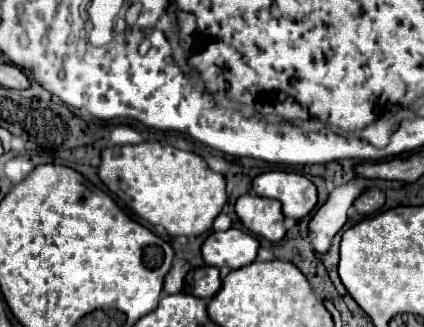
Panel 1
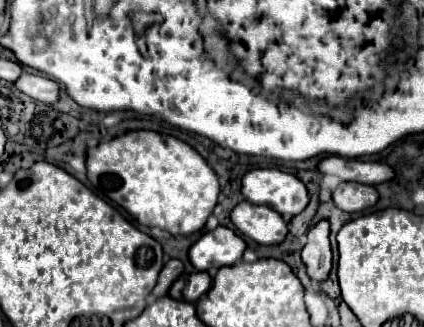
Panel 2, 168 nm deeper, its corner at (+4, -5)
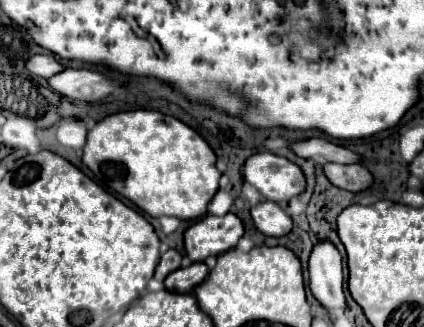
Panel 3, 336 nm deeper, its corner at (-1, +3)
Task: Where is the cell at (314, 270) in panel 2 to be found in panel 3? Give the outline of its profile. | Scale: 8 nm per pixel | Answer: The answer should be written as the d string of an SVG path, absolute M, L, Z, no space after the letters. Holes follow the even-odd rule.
M320 240L308 260L310 290L326 308L344 308L346 296L342 290L342 258L330 240Z

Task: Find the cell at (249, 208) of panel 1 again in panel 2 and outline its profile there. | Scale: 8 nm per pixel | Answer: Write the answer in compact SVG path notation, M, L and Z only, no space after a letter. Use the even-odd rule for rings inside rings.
M247 200L235 206L231 220L241 234L257 244L281 244L287 236L287 224L273 208L255 206Z

